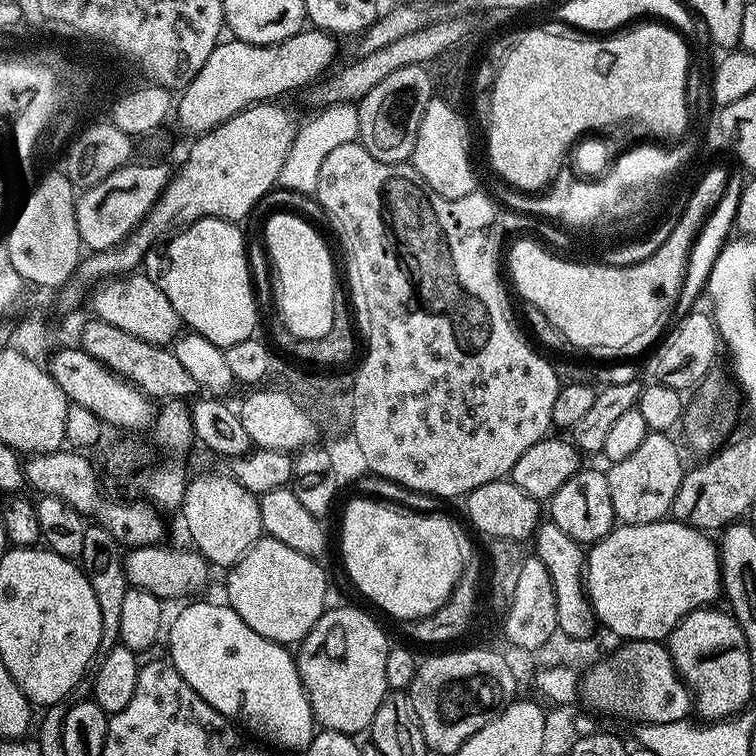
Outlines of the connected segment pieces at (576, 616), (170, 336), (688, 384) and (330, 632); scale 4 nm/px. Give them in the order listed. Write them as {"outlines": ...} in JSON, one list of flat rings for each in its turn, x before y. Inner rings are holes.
{"outlines":[[[551,522,541,523,534,537,534,555,546,566,554,586,554,602,556,603,556,627,570,638,585,640,597,631,596,611,588,600,584,574,586,571,586,552,581,544,570,534,562,534,558,526]],[[146,274,113,276,97,283,91,289,90,300,91,296,91,315,95,319,110,322,110,326,118,326,118,330,126,330,126,334,134,334,134,338,142,338,142,342,168,346,181,335,182,321,178,310,170,306,170,298,166,298,166,294,162,294]],[[707,311,688,312,680,321,678,320,665,331,659,343,651,349,652,357,648,360,648,372,652,375,649,377,657,384,692,390,713,371,712,363,716,360,716,351,721,351,722,348,720,333,716,331,716,322]],[[329,607,299,641,294,659,308,695,315,723,330,732,357,734,371,729,378,706,389,691,386,682,388,636,372,616,360,608]]]}

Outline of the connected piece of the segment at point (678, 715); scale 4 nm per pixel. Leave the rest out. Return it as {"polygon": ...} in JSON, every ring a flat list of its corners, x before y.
{"polygon":[[634,640,625,643,612,657,601,658,583,673,579,681,579,699,593,708,591,711,605,712,608,716,625,716,640,724,661,724,688,720,694,712,694,697,670,658,667,647,658,640]]}

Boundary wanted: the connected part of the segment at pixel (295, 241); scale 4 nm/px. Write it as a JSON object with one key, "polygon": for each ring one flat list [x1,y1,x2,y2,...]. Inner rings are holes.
{"polygon":[[276,212,264,224,264,244,272,255,272,264,276,267,276,304,280,307,280,316,288,327,289,337,297,340,317,340,322,334,330,334,334,322,336,296,336,268,332,265,332,252,324,245,324,240,300,216,291,216,288,212]]}

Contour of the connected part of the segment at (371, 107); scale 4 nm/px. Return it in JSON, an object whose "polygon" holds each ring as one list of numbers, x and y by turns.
{"polygon":[[415,64,394,70,390,78,382,78,382,82,378,82,378,86,359,101,359,143,370,150,378,162,402,164,411,161,418,142,418,126,422,126,422,114,426,114,426,106,433,98,432,76,427,67]]}

